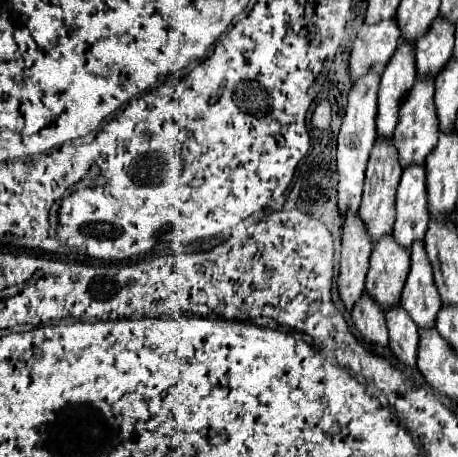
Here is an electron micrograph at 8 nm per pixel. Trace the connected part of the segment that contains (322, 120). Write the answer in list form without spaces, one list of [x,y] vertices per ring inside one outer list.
[[[320,100],[314,114],[312,114],[312,124],[320,130],[328,130],[330,128],[330,102],[328,100]]]

